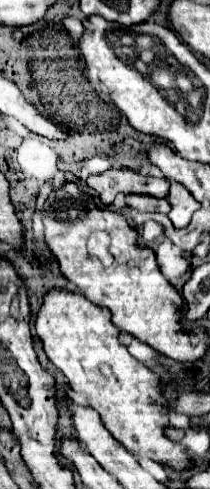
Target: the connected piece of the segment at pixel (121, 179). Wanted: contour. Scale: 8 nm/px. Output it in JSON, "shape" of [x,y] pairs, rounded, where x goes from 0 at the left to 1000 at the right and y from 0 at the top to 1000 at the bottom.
{"shape":[[[514,348],[476,360],[429,360],[410,376],[438,389],[438,401],[486,413],[486,421],[524,421],[571,393],[781,405],[810,384],[810,372],[790,364],[676,360],[629,348]]]}

